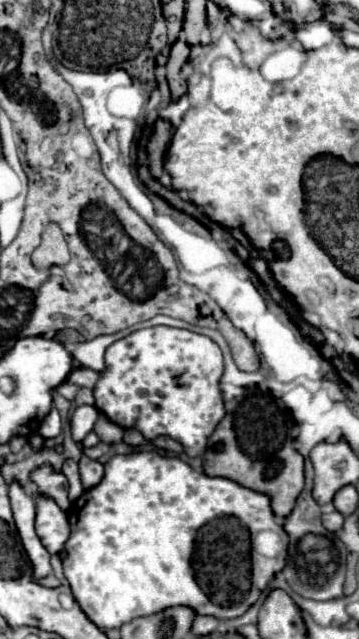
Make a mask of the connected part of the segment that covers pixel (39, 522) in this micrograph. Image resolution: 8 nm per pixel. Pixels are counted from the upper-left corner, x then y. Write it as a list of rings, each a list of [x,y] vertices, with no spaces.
[[[37,495],[35,529],[49,553],[59,553],[69,537],[67,515],[53,503],[53,499]]]

